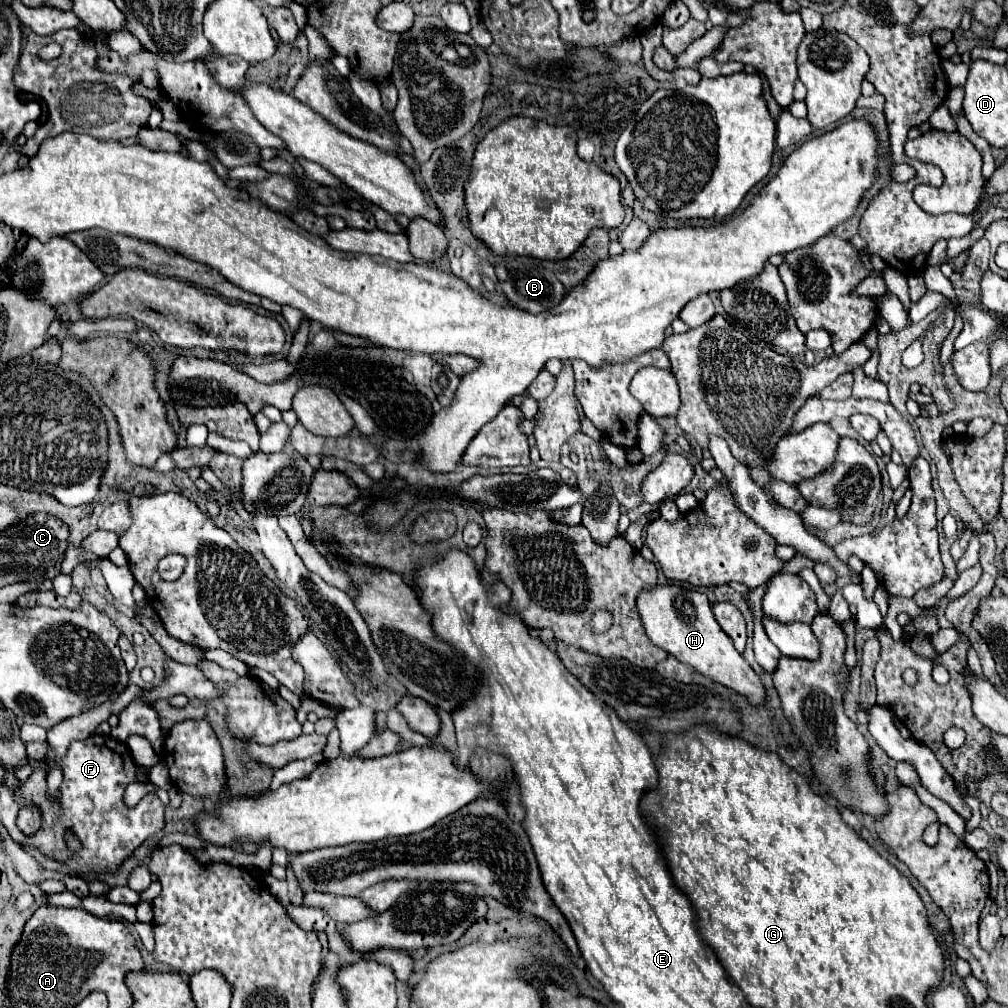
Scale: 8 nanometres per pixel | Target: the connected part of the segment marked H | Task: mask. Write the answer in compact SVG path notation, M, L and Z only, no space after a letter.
M657 585L653 589L645 589L637 599L637 609L643 621L643 627L649 639L673 655L677 661L683 661L693 671L705 675L713 683L719 683L727 689L743 695L753 707L765 705L765 685L761 677L751 669L751 665L743 659L739 651L735 651L727 633L719 627L713 617L707 595L685 589L681 585Z

